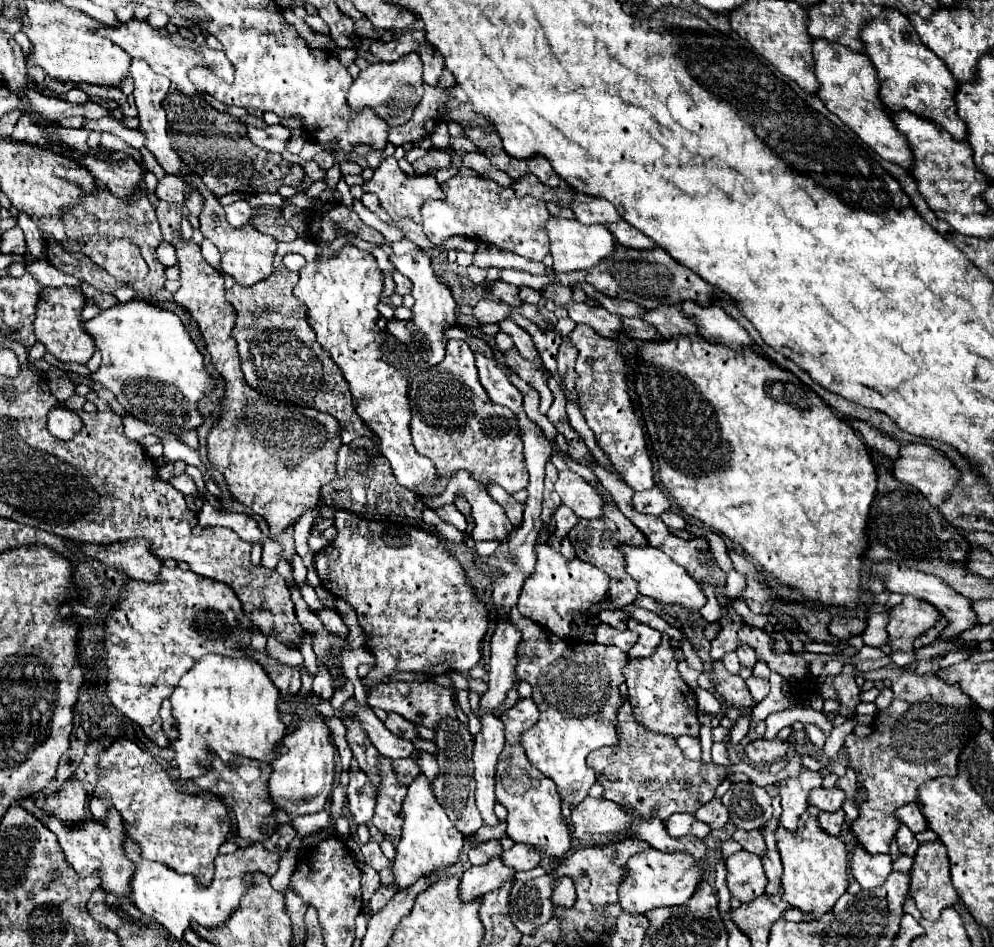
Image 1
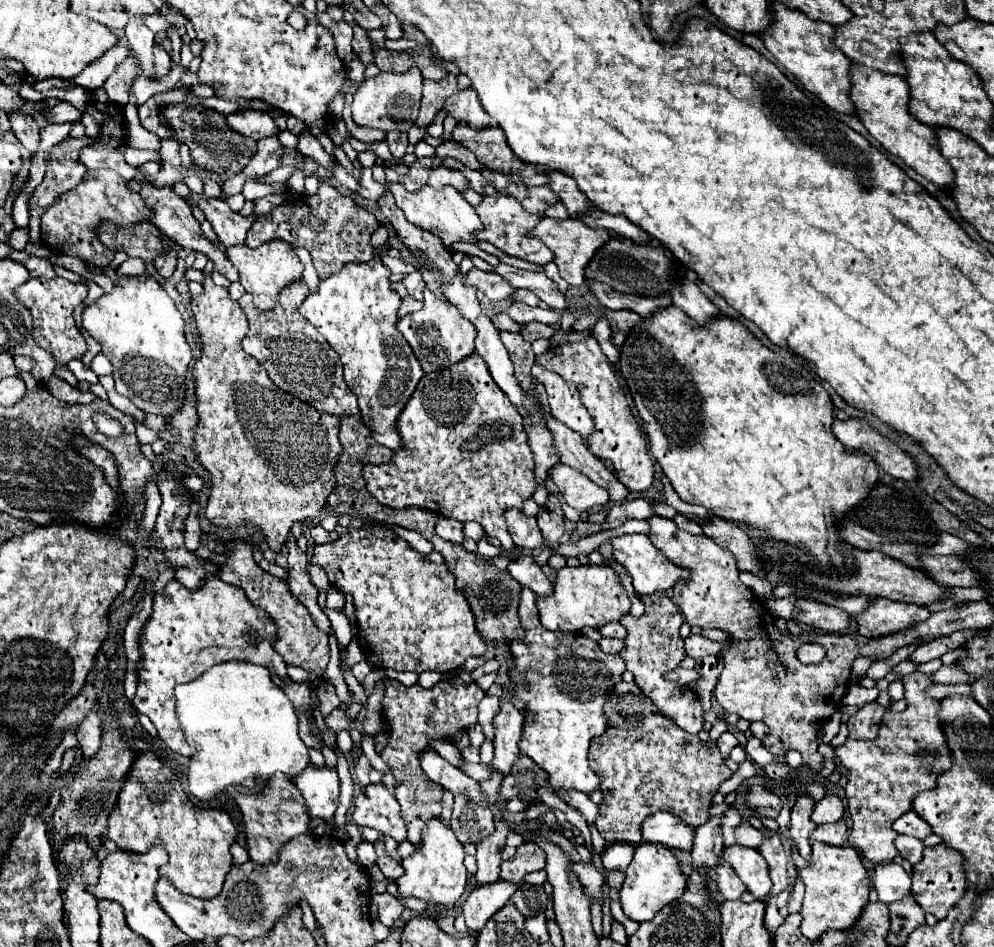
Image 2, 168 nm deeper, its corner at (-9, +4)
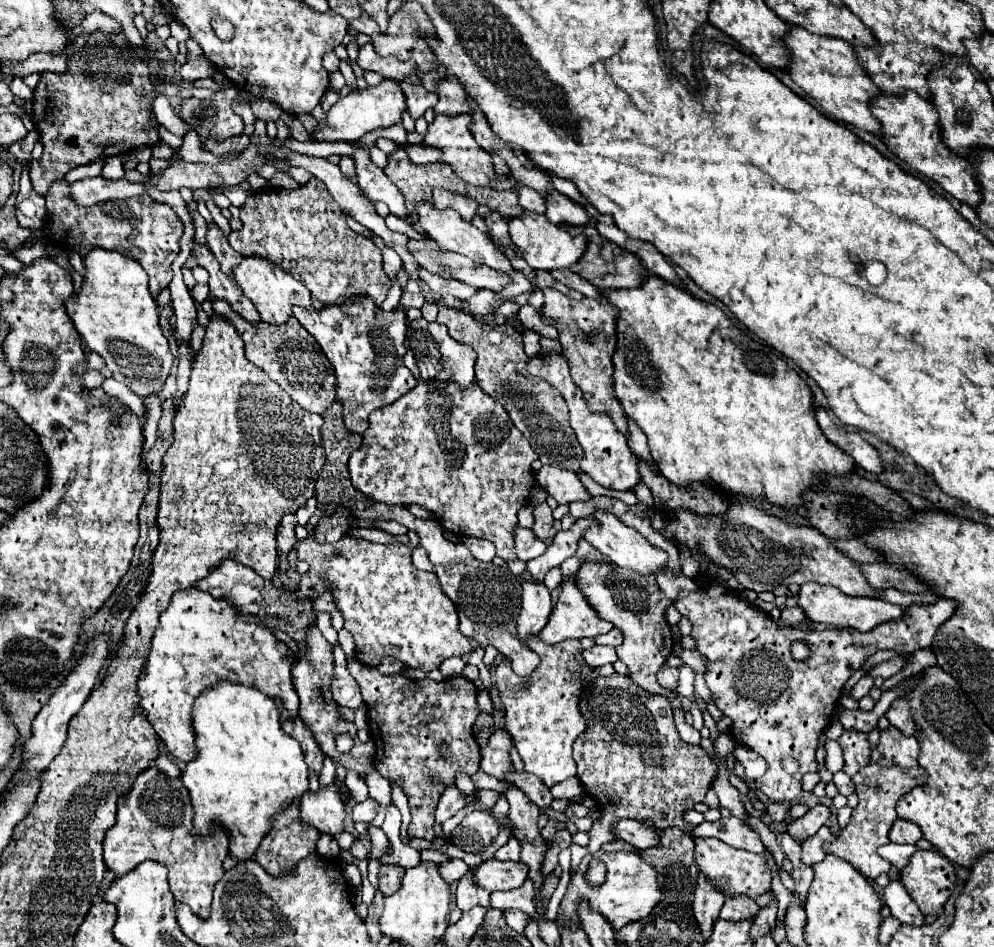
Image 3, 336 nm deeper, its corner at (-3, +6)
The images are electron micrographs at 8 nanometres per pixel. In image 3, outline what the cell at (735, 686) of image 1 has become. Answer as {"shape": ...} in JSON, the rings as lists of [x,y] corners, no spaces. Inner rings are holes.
{"shape":[[[691,592],[687,598],[675,602],[677,610],[687,616],[693,624],[691,636],[695,636],[697,650],[707,658],[705,684],[711,690],[711,696],[721,710],[721,714],[733,720],[731,736],[761,754],[769,768],[761,780],[755,780],[757,790],[761,790],[773,802],[791,802],[801,794],[801,778],[807,772],[817,772],[815,752],[819,746],[819,736],[829,726],[833,712],[837,710],[843,684],[857,672],[863,662],[879,652],[879,650],[897,650],[903,654],[915,652],[919,648],[929,648],[937,628],[953,616],[955,602],[947,598],[939,598],[933,604],[911,604],[909,614],[905,618],[897,618],[897,622],[883,622],[881,626],[859,632],[849,628],[827,628],[827,630],[809,630],[803,632],[799,628],[779,628],[765,612],[755,610],[749,602],[739,600],[735,594],[723,594],[717,598],[709,598],[705,592]],[[805,642],[811,650],[807,662],[799,662],[791,656],[791,644]]]}

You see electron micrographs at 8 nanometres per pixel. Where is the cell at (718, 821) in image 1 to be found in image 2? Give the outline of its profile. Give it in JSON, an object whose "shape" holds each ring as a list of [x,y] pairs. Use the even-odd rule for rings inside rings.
{"shape":[[[711,816],[707,820],[707,824],[703,824],[695,830],[695,844],[693,844],[693,850],[691,850],[693,870],[697,866],[715,866],[717,864],[717,858],[723,852],[721,818],[723,816]]]}

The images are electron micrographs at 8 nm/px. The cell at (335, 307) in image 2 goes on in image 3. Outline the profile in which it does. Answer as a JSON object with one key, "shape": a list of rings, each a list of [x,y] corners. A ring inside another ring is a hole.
{"shape":[[[363,298],[343,306],[325,306],[321,312],[295,306],[295,318],[317,340],[323,354],[331,362],[337,376],[337,398],[343,404],[345,428],[353,434],[363,434],[369,426],[367,418],[373,410],[395,402],[407,394],[417,380],[403,364],[407,320],[403,310],[383,312],[373,300]]]}

